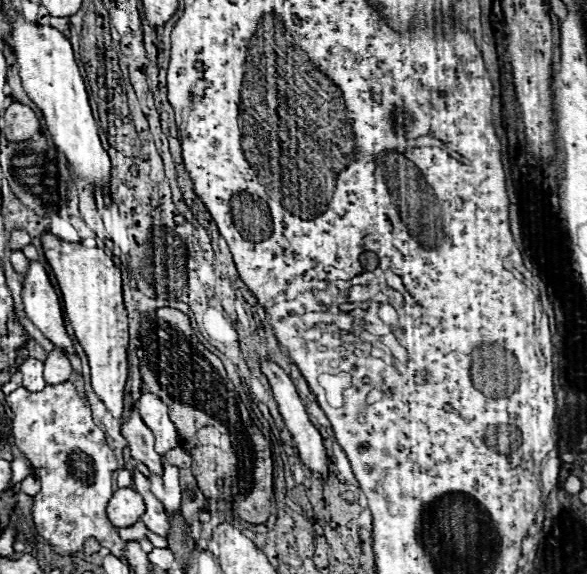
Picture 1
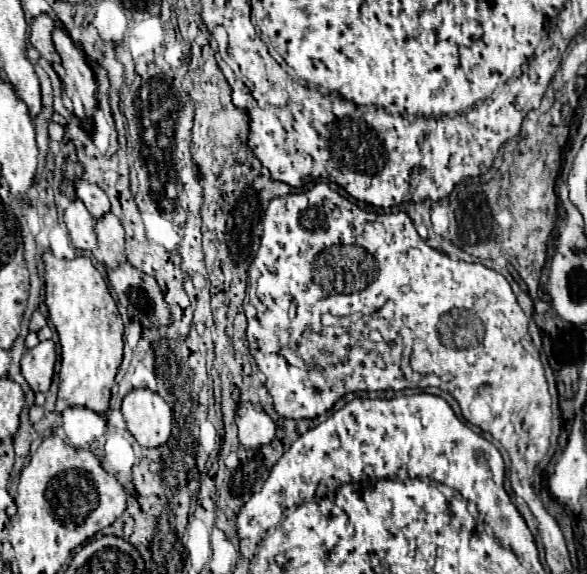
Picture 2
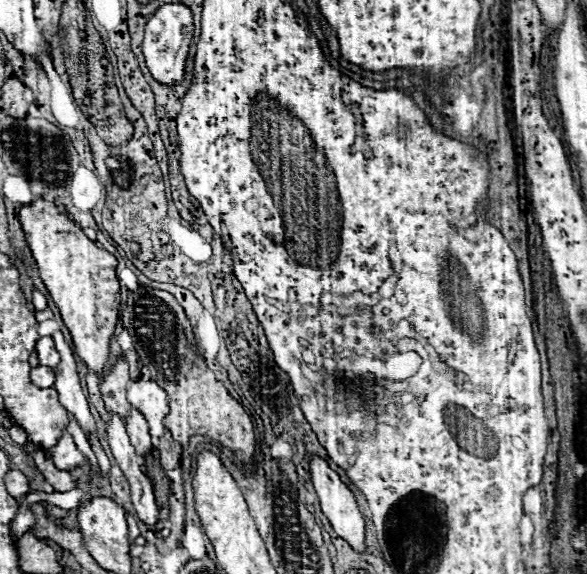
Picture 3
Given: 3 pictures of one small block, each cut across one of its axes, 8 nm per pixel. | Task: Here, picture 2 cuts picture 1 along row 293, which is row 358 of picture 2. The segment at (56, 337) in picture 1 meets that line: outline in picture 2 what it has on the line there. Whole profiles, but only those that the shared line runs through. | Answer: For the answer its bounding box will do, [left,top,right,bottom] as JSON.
[22,340,56,392]

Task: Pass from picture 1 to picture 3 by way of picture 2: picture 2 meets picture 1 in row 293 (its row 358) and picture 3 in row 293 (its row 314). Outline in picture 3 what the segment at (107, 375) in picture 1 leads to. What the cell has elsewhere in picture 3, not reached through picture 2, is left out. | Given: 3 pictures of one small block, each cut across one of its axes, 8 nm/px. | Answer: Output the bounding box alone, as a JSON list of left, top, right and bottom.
[18,200,120,374]

